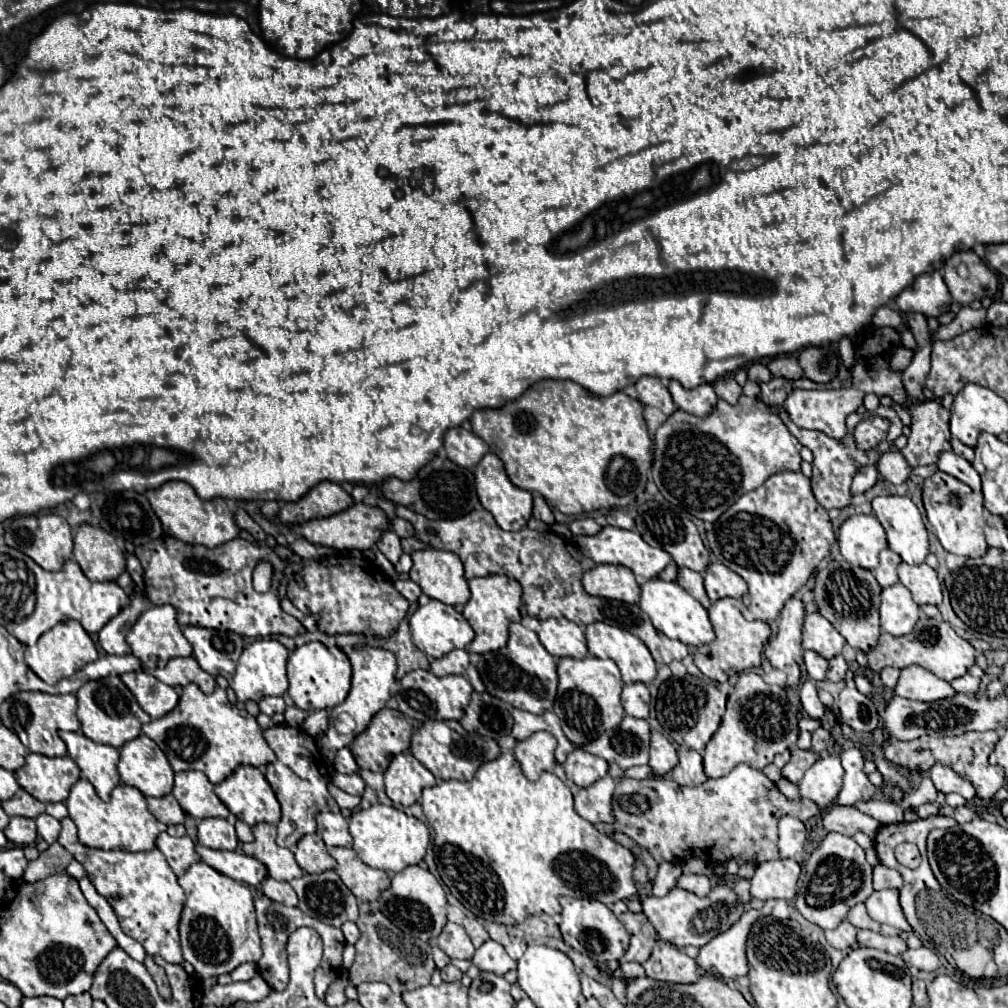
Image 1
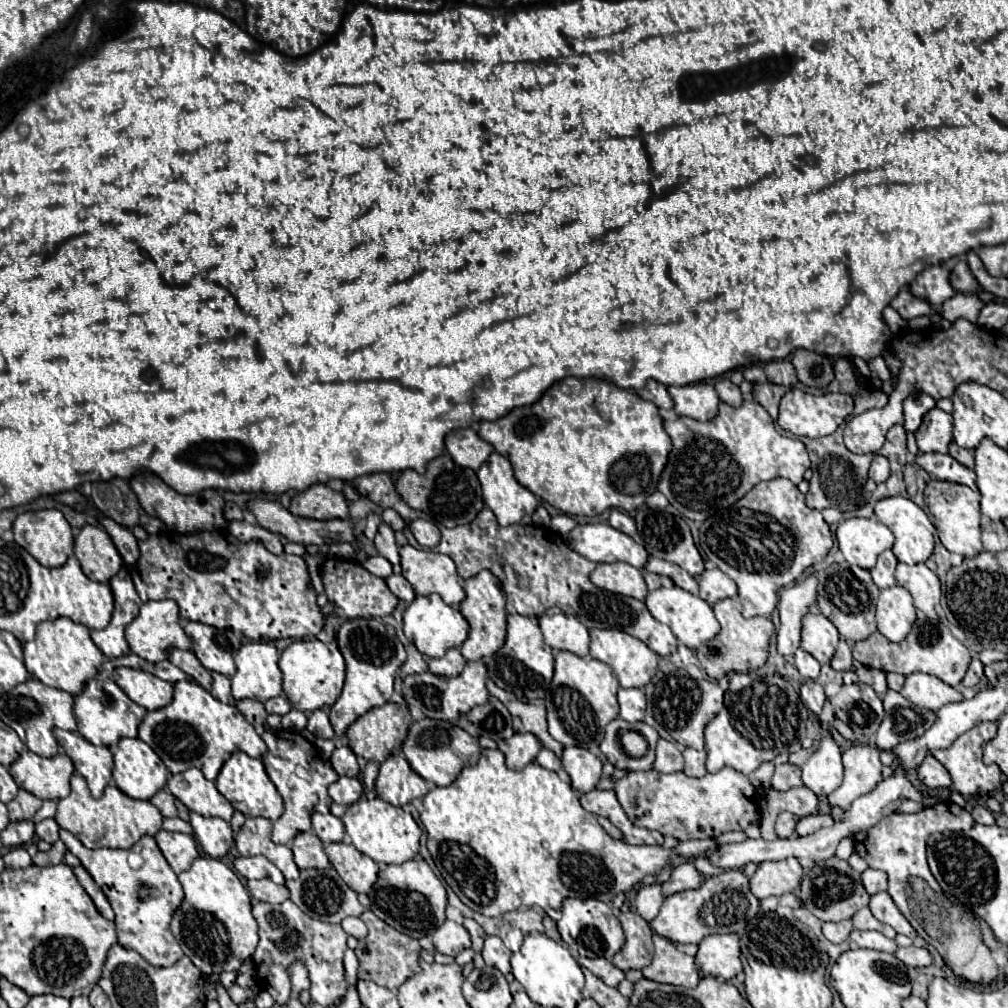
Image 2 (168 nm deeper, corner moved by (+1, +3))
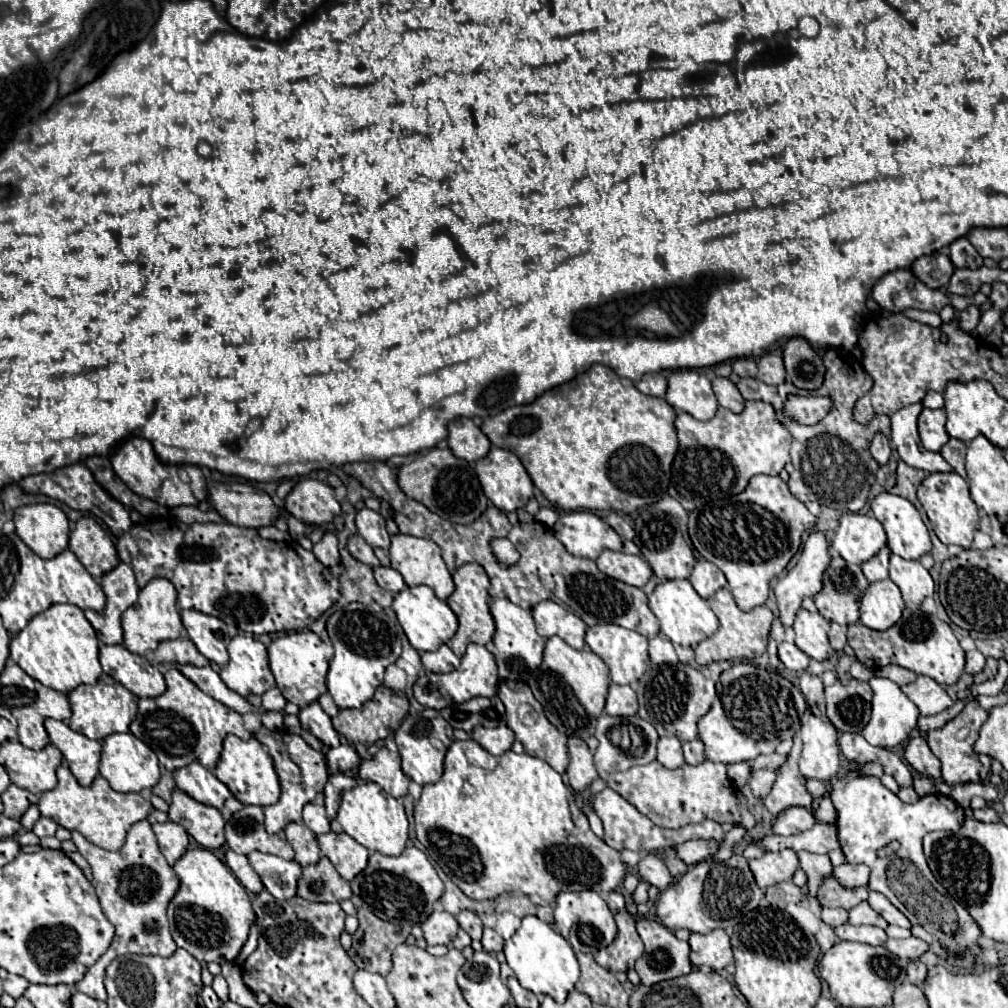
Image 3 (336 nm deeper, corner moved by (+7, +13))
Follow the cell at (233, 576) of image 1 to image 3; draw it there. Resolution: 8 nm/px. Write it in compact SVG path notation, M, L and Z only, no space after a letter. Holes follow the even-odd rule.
M171 519L171 521L155 521L155 523L147 523L147 525L135 525L129 533L125 533L123 545L129 549L129 553L133 557L131 567L135 567L135 575L137 575L137 585L139 587L145 587L155 577L169 579L175 585L175 589L177 589L177 595L179 595L177 605L179 605L179 609L195 609L195 611L201 611L205 615L219 617L227 625L235 625L237 629L241 629L245 633L263 635L263 633L277 633L277 631L291 631L291 629L301 631L301 629L309 627L311 623L315 623L339 599L339 591L335 587L331 587L329 583L323 583L321 571L325 569L325 565L319 563L311 551L305 551L297 543L277 543L277 541L261 539L259 533L255 529L249 529L249 527L237 527L237 525L231 525L231 523L223 523L223 525L219 525L219 523L193 523L193 525L185 525L181 521L175 521L175 519Z

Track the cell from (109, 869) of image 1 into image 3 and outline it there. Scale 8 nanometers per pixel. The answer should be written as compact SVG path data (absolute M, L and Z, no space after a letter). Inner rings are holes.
M147 819L137 821L131 825L125 843L119 851L107 851L93 843L89 843L79 831L73 831L71 841L77 845L77 851L87 859L93 871L93 885L101 903L101 909L105 917L115 925L115 939L107 953L99 957L99 961L89 967L85 977L75 985L81 993L97 999L107 1001L107 991L103 985L105 967L119 955L125 953L141 953L141 955L161 955L169 957L175 953L177 945L171 939L169 923L165 917L167 905L177 893L179 879L171 865L165 861L165 857L159 851L157 839L153 837L151 823Z

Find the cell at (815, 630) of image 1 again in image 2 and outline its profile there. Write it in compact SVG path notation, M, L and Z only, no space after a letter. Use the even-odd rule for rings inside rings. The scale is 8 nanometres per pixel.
M811 613L803 617L801 649L811 653L821 665L833 659L837 643L839 643L839 633L827 617Z

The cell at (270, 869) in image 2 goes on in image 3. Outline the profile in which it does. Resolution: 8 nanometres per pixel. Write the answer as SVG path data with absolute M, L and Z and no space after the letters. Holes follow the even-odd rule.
M251 851L247 855L251 867L259 873L265 889L277 899L289 899L295 895L297 877L301 877L301 865L295 861L285 861L275 855L261 851Z

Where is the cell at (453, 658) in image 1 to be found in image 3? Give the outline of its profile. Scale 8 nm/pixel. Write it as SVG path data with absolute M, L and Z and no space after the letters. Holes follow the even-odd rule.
M441 645L437 651L433 653L427 653L423 651L421 653L421 661L425 665L427 671L433 671L433 673L447 673L447 671L453 671L457 669L457 665L461 663L461 659L447 647L447 645Z

